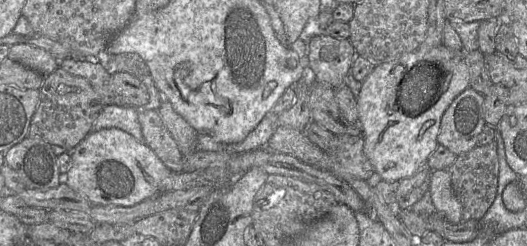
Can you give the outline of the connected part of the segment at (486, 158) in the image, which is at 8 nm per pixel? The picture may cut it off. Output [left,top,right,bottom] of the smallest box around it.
[447,142,499,221]

